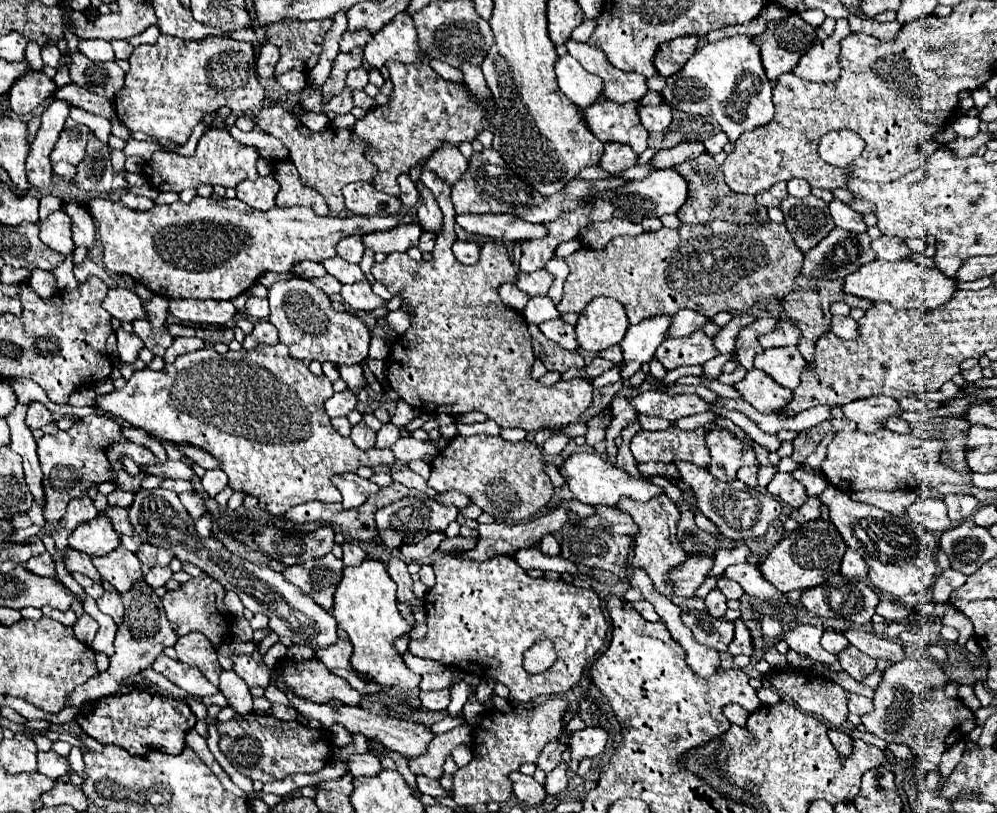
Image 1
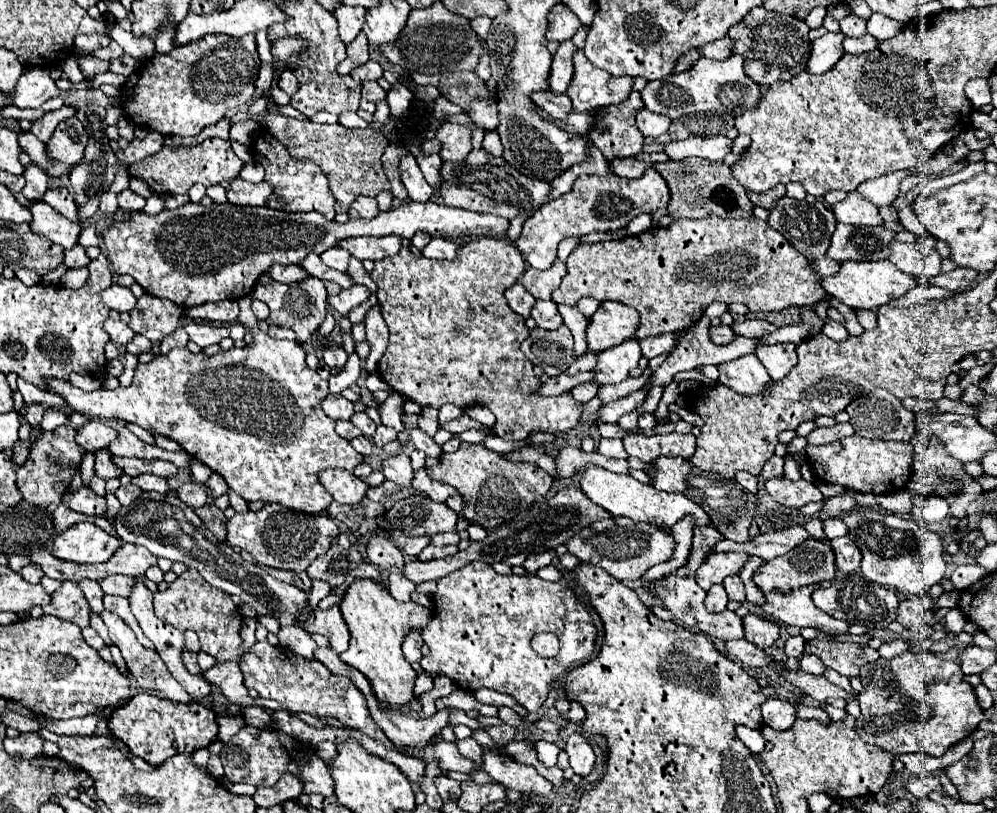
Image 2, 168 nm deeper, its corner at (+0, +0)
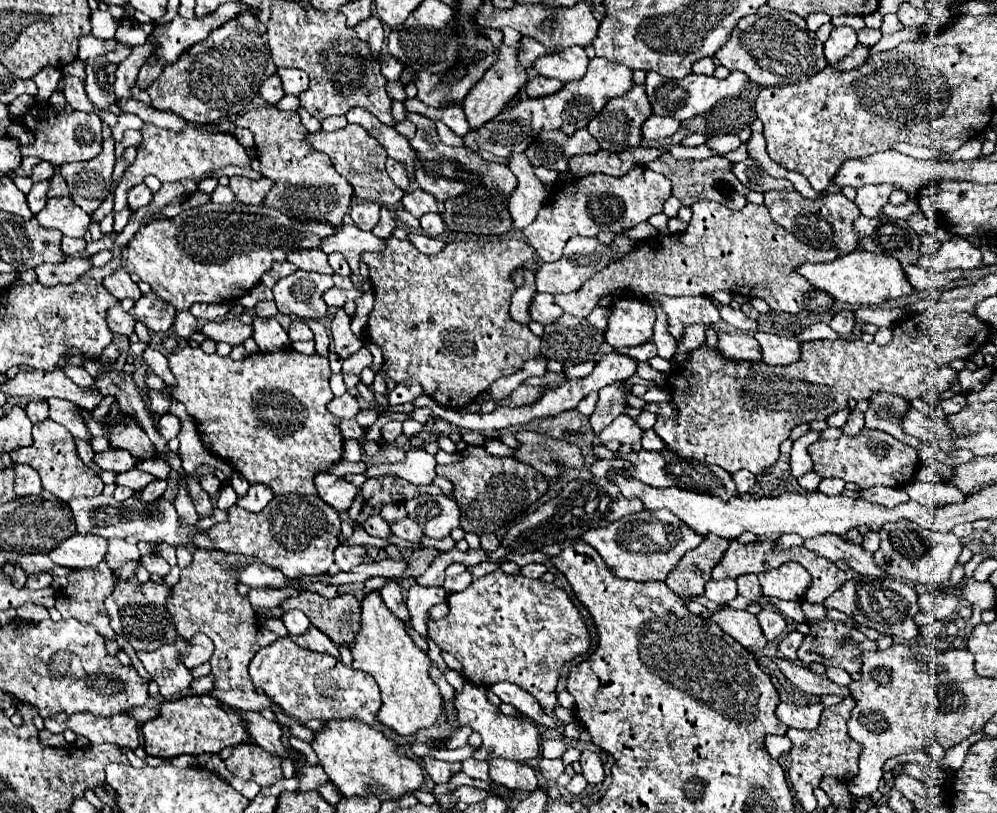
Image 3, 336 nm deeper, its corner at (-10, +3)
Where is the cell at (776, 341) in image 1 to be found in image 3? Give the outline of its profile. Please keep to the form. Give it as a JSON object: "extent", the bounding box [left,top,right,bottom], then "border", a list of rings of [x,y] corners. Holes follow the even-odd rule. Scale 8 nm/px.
{"extent":[720,305,756,333],"border":[[[724,305],[720,307],[720,317],[732,325],[736,331],[746,331],[746,333],[754,333],[756,331],[756,321],[750,319],[748,315],[742,313],[742,309],[732,309],[730,305]]]}

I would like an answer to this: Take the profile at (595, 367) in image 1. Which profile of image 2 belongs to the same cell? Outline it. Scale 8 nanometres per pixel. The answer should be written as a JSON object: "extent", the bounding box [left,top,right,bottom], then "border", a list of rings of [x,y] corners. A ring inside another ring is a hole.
{"extent":[536,372,594,396],"border":[[[580,372],[580,374],[576,374],[576,376],[560,374],[560,376],[554,376],[554,378],[548,378],[548,380],[536,390],[536,394],[540,394],[540,396],[560,396],[560,394],[564,394],[564,392],[570,392],[574,386],[588,382],[592,376],[594,376],[594,374],[590,374],[590,372]]]}

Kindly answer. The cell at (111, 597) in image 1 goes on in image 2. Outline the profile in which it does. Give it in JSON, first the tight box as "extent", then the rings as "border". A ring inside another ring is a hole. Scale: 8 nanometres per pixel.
{"extent":[102,610,192,702],"border":[[[106,610],[106,612],[102,612],[102,620],[104,620],[104,624],[106,624],[108,632],[110,632],[112,642],[120,648],[122,658],[126,660],[128,670],[130,670],[130,674],[136,678],[136,682],[138,682],[140,688],[158,692],[160,696],[170,698],[170,700],[174,700],[174,702],[190,702],[190,700],[192,700],[190,694],[186,694],[186,690],[184,690],[184,688],[176,682],[176,678],[166,670],[164,662],[158,658],[158,652],[156,652],[156,650],[150,650],[150,648],[144,648],[144,646],[136,640],[136,634],[132,632],[132,628],[130,628],[120,616],[116,616],[114,612],[108,612],[108,610]]]}

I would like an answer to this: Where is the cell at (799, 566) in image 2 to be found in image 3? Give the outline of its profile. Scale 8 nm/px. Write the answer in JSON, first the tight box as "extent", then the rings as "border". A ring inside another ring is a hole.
{"extent":[758,561,810,601],"border":[[[788,561],[772,571],[764,571],[758,579],[764,595],[790,601],[800,601],[804,591],[810,587],[810,575],[804,573],[804,567],[794,561]]]}

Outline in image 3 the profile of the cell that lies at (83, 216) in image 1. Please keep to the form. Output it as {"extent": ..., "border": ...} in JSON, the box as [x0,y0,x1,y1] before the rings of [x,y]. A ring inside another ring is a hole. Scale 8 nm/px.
{"extent":[48,173,70,197],"border":[[[58,173],[52,177],[50,191],[48,191],[48,197],[56,197],[56,195],[68,195],[70,197],[70,191],[68,191],[68,185],[64,183],[64,177]]]}

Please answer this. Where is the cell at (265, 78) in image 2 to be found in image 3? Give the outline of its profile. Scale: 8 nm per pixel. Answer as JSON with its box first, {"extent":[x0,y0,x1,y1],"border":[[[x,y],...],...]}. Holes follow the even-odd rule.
{"extent":[260,73,284,103],"border":[[[272,73],[260,87],[260,95],[270,103],[278,103],[282,97],[284,97],[284,91],[282,91],[282,83],[280,83],[280,75],[278,73]]]}

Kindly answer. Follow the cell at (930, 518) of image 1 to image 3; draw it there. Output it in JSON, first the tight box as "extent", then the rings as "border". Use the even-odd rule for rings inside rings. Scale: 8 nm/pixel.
{"extent":[906,479,966,507],"border":[[[918,479],[906,485],[906,493],[910,495],[910,499],[928,507],[946,507],[954,503],[964,503],[966,499],[966,495],[954,485],[946,485],[946,483],[934,485],[934,483],[918,481]]]}

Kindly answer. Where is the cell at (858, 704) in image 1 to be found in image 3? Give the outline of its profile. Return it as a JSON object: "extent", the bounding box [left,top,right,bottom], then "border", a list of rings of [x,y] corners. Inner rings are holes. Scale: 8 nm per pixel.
{"extent":[772,657,850,697],"border":[[[772,657],[772,661],[776,663],[776,667],[786,675],[786,679],[796,685],[800,691],[808,693],[808,695],[840,695],[840,697],[848,697],[850,689],[844,685],[836,685],[834,681],[830,681],[826,675],[814,673],[812,669],[804,667],[804,665],[796,665],[790,659],[784,657]]]}

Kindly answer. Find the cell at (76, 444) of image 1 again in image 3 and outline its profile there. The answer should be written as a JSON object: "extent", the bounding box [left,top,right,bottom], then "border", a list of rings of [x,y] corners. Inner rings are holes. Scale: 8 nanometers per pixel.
{"extent":[14,465,44,495],"border":[[[14,465],[16,469],[16,483],[14,483],[14,491],[16,495],[40,495],[44,491],[42,483],[40,483],[40,475],[26,465]]]}

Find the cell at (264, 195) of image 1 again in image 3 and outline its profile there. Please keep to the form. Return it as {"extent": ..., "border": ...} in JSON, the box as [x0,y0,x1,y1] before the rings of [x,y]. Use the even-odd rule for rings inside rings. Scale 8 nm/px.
{"extent":[230,177,272,205],"border":[[[232,177],[230,187],[240,203],[260,205],[272,187],[272,181],[266,177],[262,177],[260,181],[252,181],[248,177]]]}

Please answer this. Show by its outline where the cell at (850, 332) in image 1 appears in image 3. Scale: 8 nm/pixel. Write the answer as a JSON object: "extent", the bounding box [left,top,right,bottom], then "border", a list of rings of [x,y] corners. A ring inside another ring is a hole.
{"extent":[830,309,854,337],"border":[[[844,309],[844,311],[838,311],[832,321],[830,321],[830,327],[840,335],[840,337],[850,337],[852,331],[854,331],[854,313]]]}

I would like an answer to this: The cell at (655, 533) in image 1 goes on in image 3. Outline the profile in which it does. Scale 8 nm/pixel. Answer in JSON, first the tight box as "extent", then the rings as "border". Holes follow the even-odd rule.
{"extent":[708,605,766,651],"border":[[[724,605],[718,611],[712,611],[708,615],[708,619],[716,625],[722,627],[724,633],[728,633],[730,637],[734,637],[740,645],[744,645],[748,651],[756,651],[766,647],[766,639],[760,631],[758,619],[756,615],[748,613],[748,611],[736,611],[728,605]]]}

